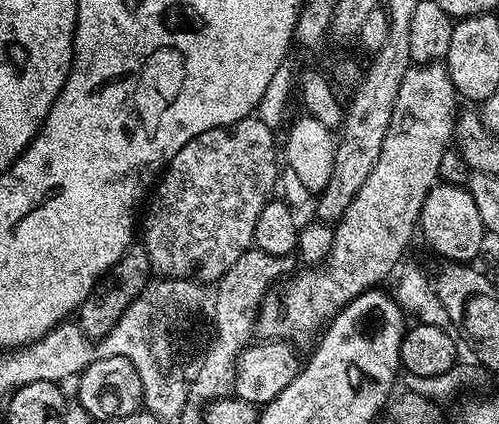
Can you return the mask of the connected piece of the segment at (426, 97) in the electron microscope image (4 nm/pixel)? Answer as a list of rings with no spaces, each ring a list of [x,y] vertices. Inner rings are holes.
[[[417,64],[410,68],[406,75],[403,76],[403,82],[399,85],[398,95],[395,97],[394,111],[391,112],[390,126],[386,130],[386,136],[383,137],[382,151],[379,152],[378,162],[374,166],[374,170],[366,178],[366,182],[359,188],[356,195],[350,202],[350,206],[346,209],[339,222],[336,223],[333,231],[333,243],[331,244],[331,252],[325,258],[325,261],[320,266],[302,269],[302,274],[294,273],[288,280],[282,281],[279,288],[281,288],[281,295],[270,293],[268,297],[260,305],[259,309],[259,326],[262,330],[265,329],[266,335],[273,336],[276,330],[282,330],[284,337],[289,340],[297,340],[300,334],[316,335],[332,318],[337,315],[337,311],[342,310],[347,303],[355,296],[359,296],[364,290],[372,290],[378,284],[383,283],[390,277],[395,262],[400,258],[406,257],[409,246],[409,241],[412,240],[413,234],[415,238],[415,231],[418,229],[421,220],[421,209],[423,208],[423,200],[427,200],[427,196],[431,192],[431,188],[438,185],[439,178],[437,173],[441,170],[441,161],[445,158],[445,149],[451,146],[451,137],[455,132],[455,113],[453,108],[459,103],[459,95],[457,89],[453,86],[453,81],[449,75],[448,70],[441,64]]]

